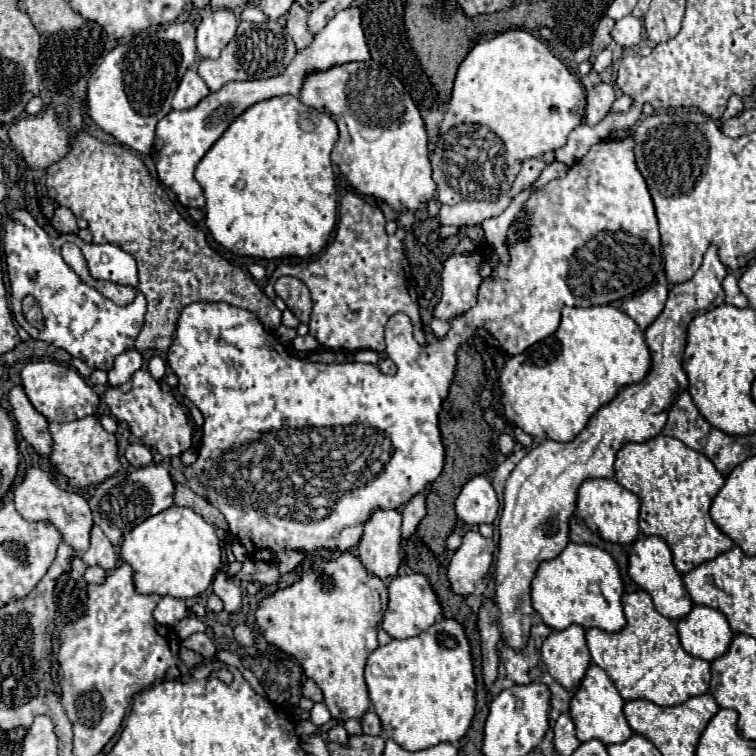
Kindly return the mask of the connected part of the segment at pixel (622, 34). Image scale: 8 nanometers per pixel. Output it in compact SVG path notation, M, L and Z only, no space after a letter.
M627 15L615 23L611 35L613 35L615 43L619 43L621 47L637 47L641 43L641 31L643 31L641 19Z

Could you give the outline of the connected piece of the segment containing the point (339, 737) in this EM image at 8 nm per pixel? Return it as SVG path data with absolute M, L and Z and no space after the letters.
M335 725L335 727L331 727L329 731L327 731L327 741L333 741L333 743L339 743L339 745L343 745L343 743L347 743L347 731L345 731L345 727L343 725Z

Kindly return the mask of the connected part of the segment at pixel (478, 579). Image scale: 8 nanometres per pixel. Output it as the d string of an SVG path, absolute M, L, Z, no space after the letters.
M467 531L463 537L461 547L453 553L449 569L447 569L447 577L451 583L451 589L457 595L483 595L487 589L487 577L489 577L489 567L493 563L493 545L491 539L485 539L481 533L477 531Z

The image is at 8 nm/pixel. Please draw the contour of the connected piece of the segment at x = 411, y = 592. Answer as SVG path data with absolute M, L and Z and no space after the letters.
M413 573L413 575L397 575L391 579L389 587L389 605L387 611L379 623L379 627L391 637L391 639L407 639L415 637L421 631L429 629L439 617L441 617L441 607L437 601L437 595L433 593L429 581L425 575Z

